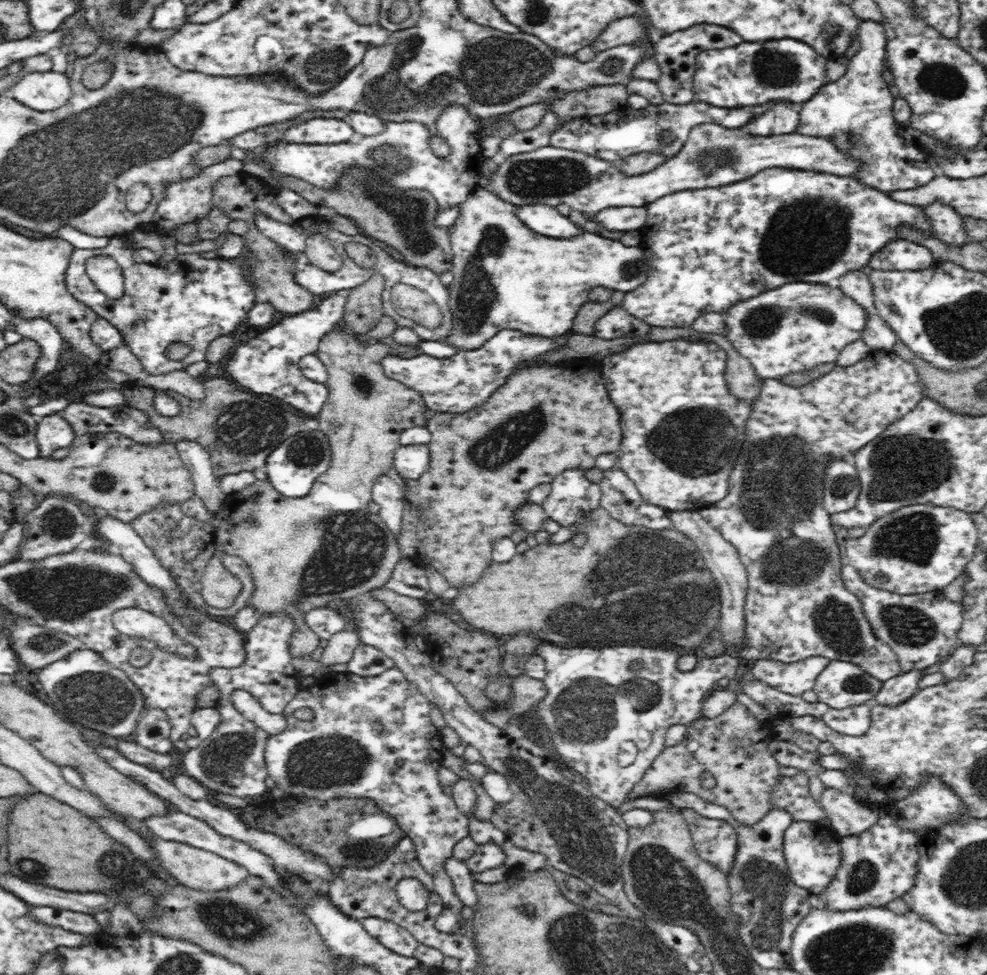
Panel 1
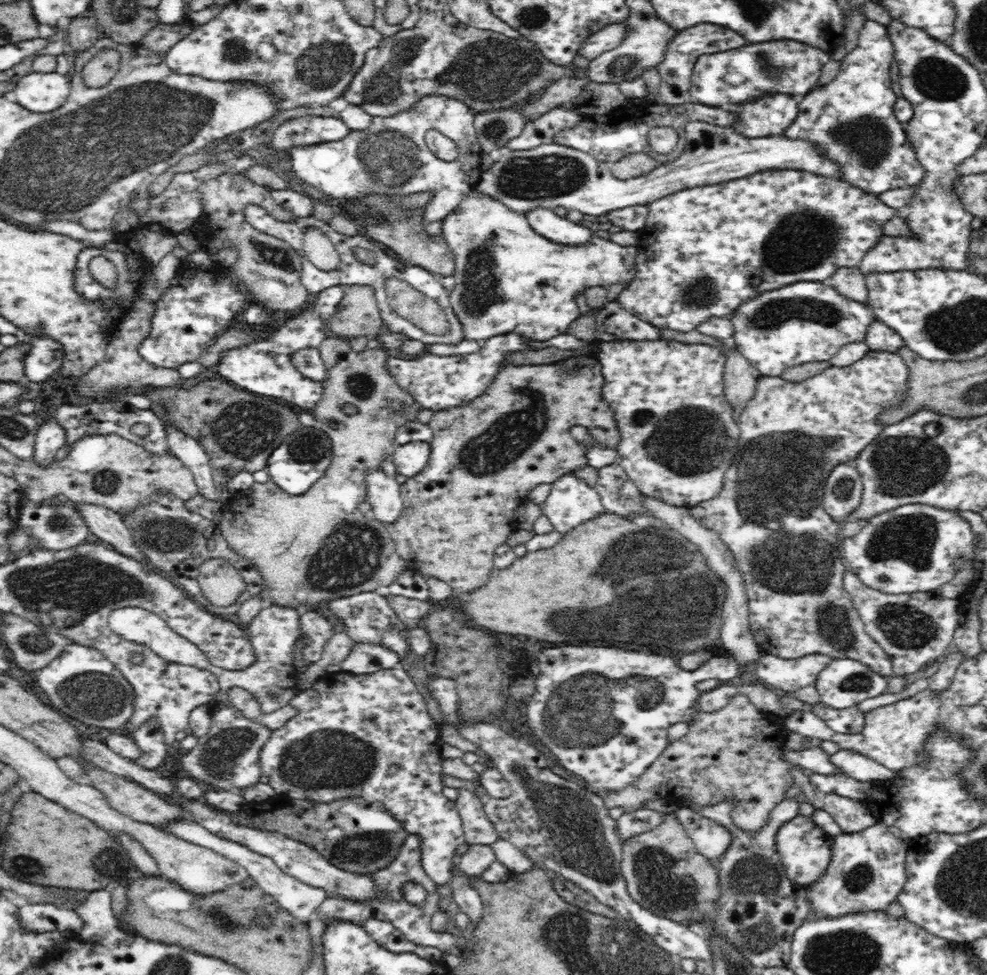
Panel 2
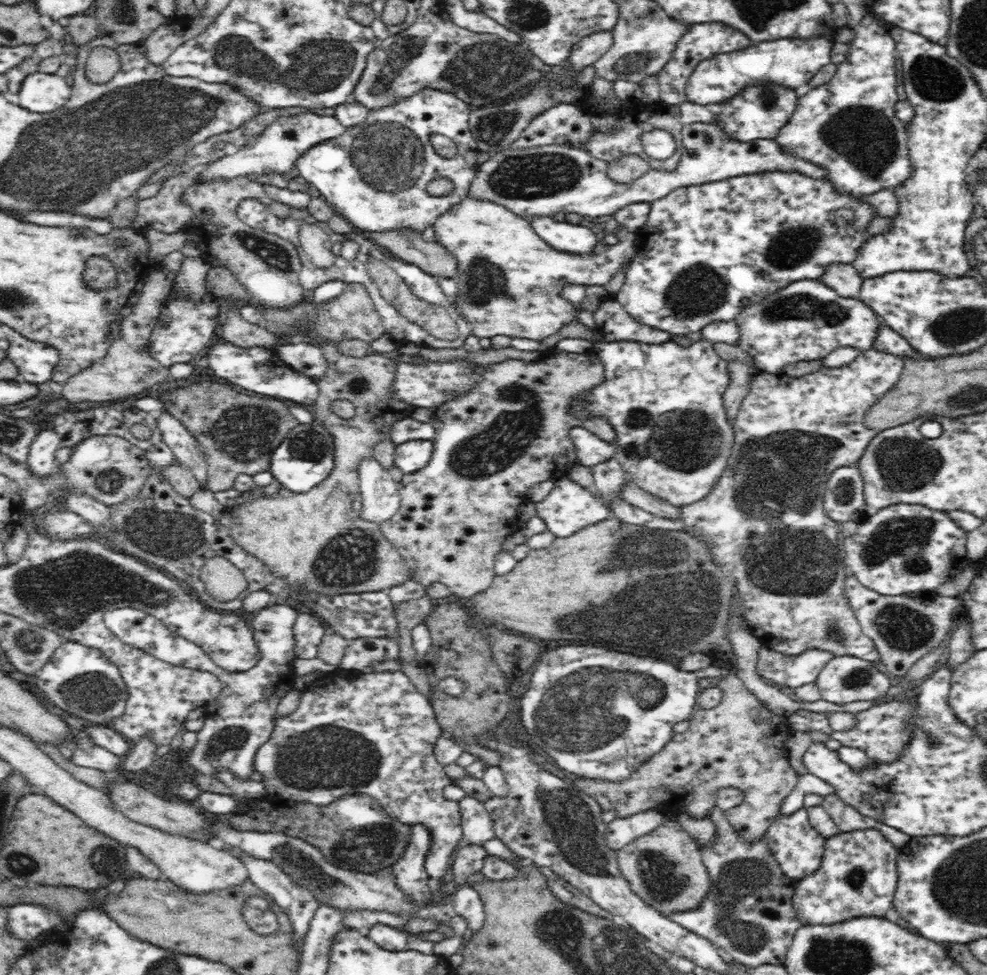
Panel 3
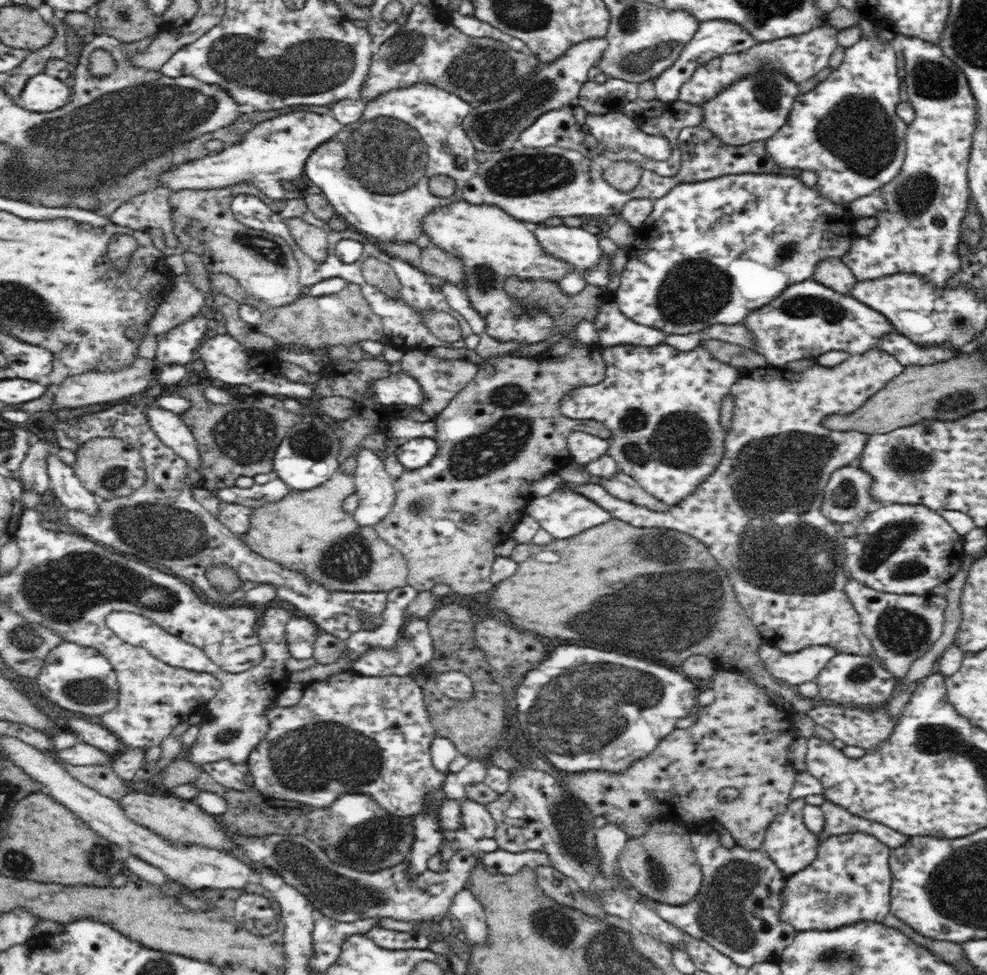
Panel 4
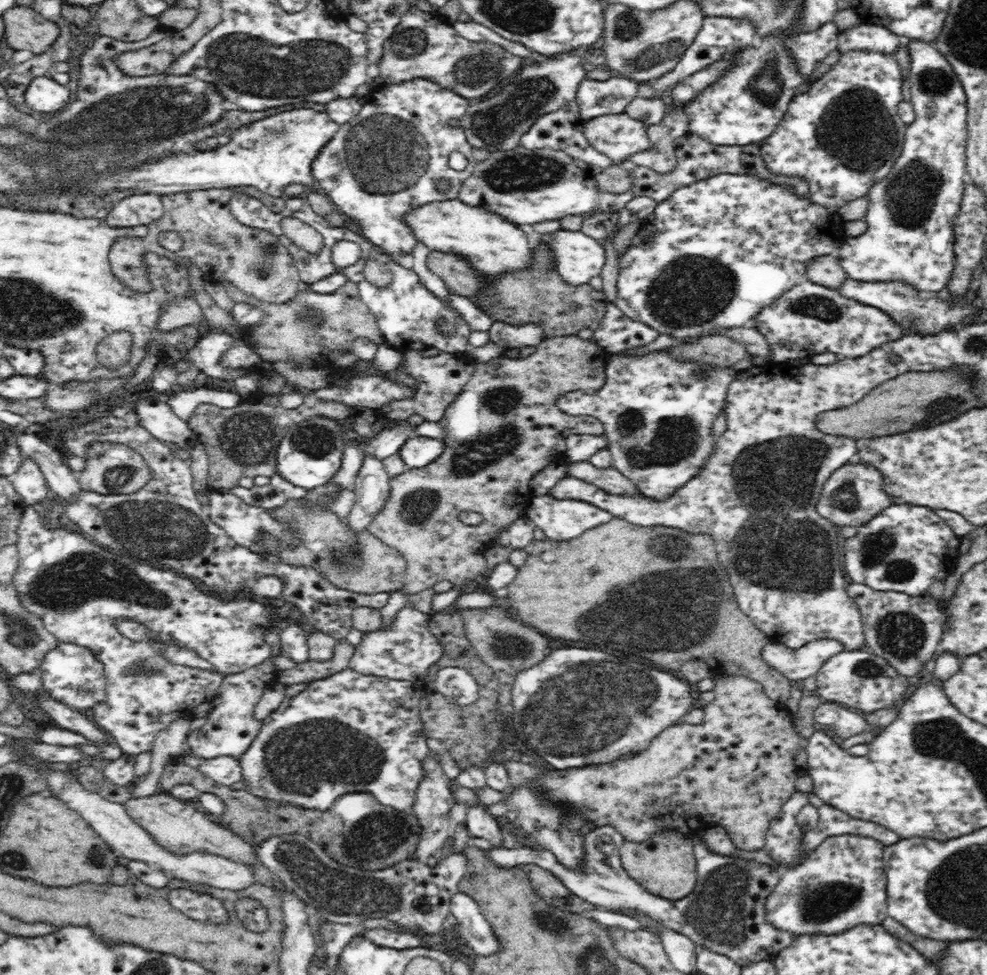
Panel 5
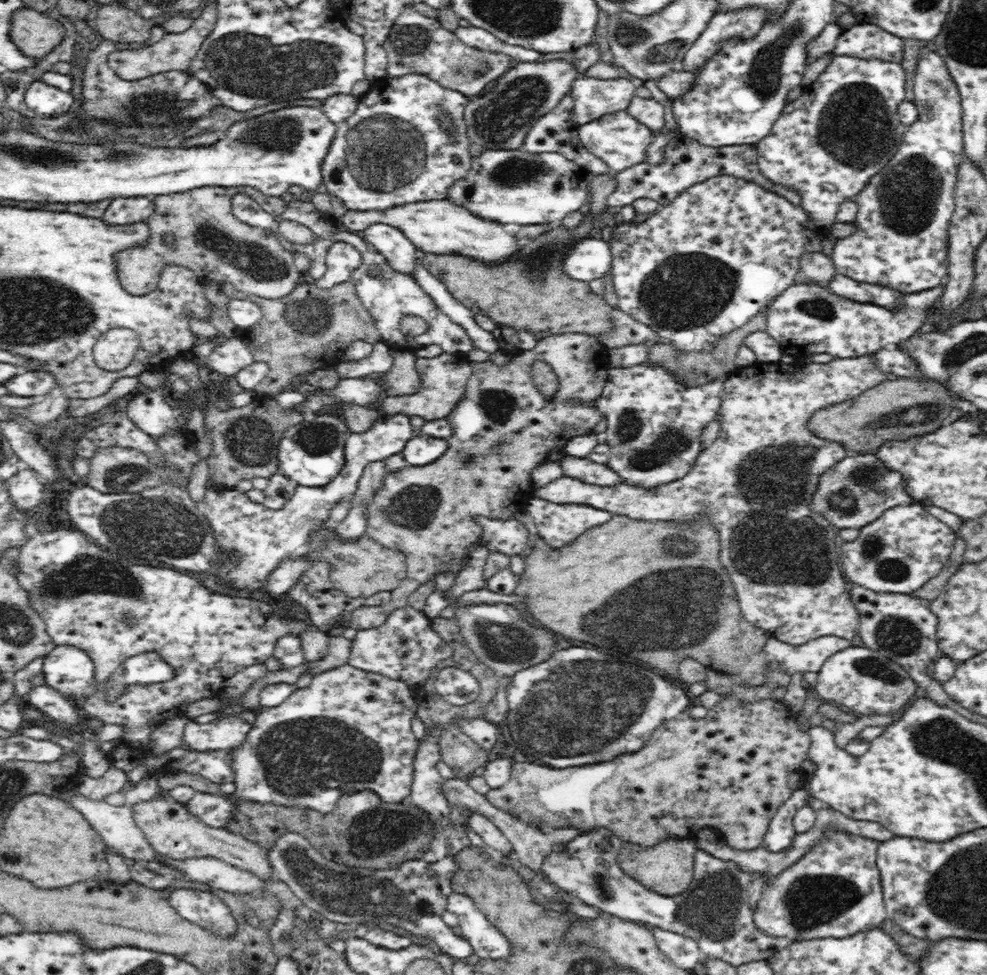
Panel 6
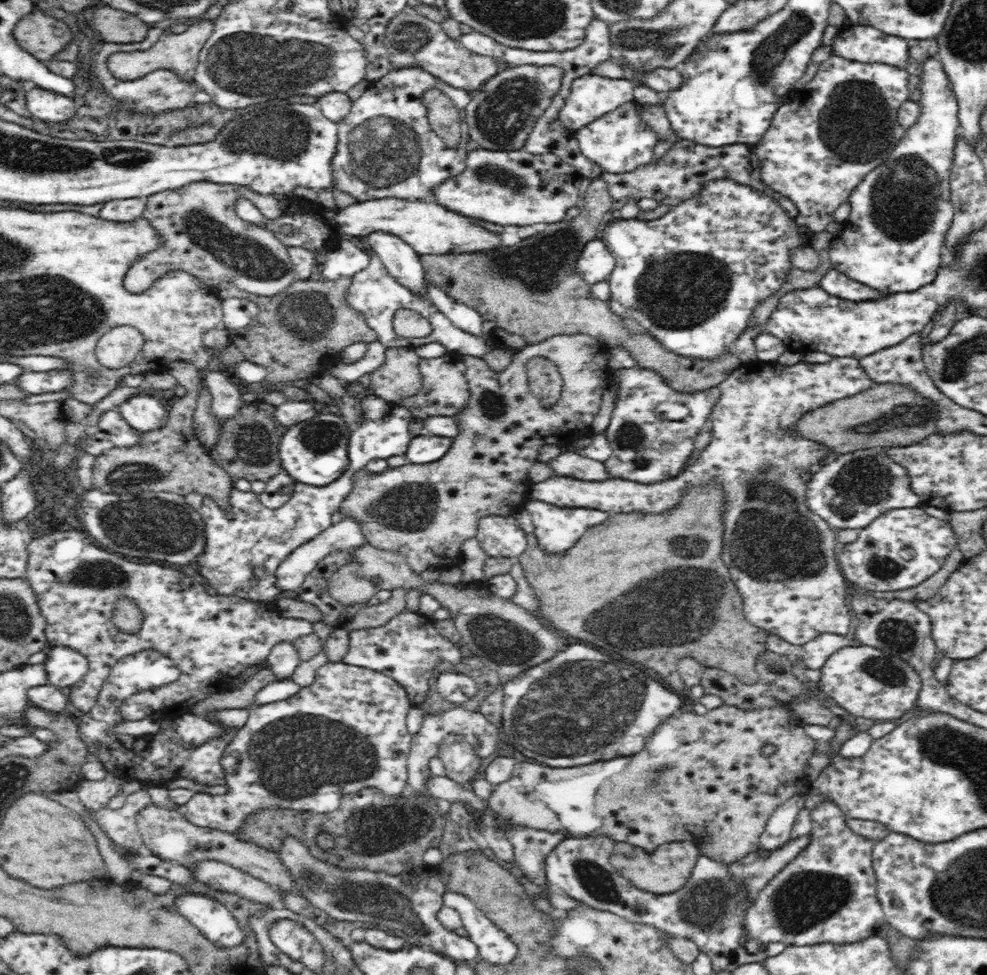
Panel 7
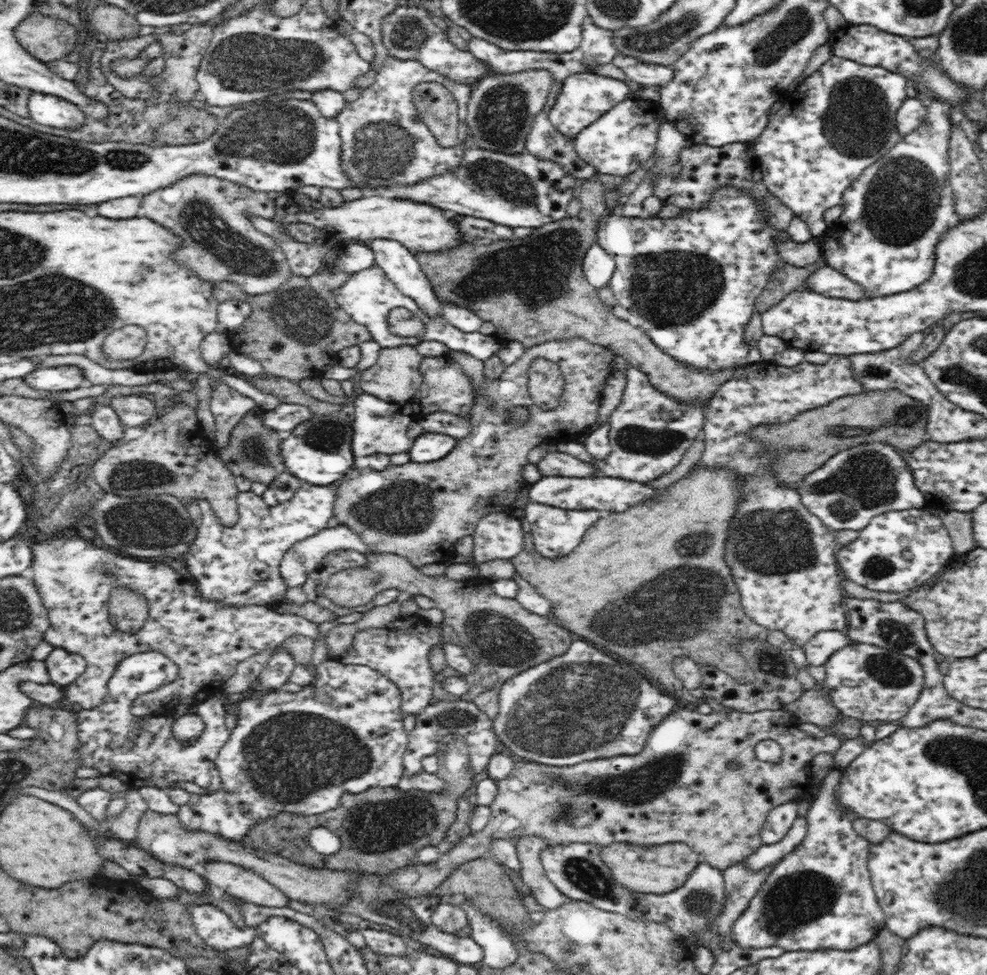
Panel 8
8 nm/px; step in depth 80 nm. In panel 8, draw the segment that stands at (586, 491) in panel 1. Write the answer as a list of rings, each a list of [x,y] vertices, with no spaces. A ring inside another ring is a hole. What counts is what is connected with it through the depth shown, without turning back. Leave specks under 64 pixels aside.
[[[530,502],[525,508],[525,519],[530,526],[534,549],[544,558],[555,559],[570,554],[583,539],[592,524],[604,513],[587,509],[560,509],[551,505]]]

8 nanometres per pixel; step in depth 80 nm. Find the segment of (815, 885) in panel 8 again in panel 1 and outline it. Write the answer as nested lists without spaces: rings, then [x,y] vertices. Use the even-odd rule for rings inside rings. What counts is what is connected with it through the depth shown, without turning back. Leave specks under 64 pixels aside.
[[[888,813],[880,814],[877,823],[873,824],[868,830],[858,835],[839,836],[840,849],[843,860],[839,865],[839,870],[837,871],[835,878],[830,882],[830,885],[822,893],[818,894],[818,896],[824,899],[824,907],[828,908],[829,910],[832,910],[833,912],[848,912],[868,907],[882,908],[885,907],[886,904],[888,904],[888,902],[890,902],[891,900],[894,900],[898,897],[902,897],[913,886],[913,883],[915,882],[915,873],[917,872],[917,863],[919,860],[919,850],[917,850],[917,845],[919,841],[921,841],[920,835],[898,827],[898,825],[894,823],[894,819],[892,819],[892,817],[888,815]]]

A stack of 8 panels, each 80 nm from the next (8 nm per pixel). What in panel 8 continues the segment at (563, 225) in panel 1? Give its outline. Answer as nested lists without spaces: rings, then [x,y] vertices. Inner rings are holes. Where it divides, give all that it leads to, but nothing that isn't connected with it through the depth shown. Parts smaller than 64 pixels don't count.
[[[597,242],[585,252],[583,273],[592,288],[608,287],[614,271],[614,259]]]

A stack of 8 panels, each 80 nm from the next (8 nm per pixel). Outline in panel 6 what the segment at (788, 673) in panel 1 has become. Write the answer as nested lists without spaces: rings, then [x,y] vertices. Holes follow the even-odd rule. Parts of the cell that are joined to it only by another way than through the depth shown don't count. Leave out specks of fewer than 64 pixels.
[[[828,635],[795,646],[768,636],[764,651],[781,666],[782,671],[792,676],[794,673],[818,672],[829,656],[854,644],[845,638]]]

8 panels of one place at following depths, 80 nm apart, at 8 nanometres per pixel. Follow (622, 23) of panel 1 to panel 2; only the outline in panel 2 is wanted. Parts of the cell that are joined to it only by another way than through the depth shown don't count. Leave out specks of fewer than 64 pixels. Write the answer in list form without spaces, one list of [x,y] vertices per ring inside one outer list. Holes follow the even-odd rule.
[[[622,23],[612,24],[612,26],[602,28],[602,30],[586,39],[578,48],[576,56],[584,57],[589,61],[594,60],[604,51],[616,48],[618,44],[624,41],[624,38],[625,26]]]

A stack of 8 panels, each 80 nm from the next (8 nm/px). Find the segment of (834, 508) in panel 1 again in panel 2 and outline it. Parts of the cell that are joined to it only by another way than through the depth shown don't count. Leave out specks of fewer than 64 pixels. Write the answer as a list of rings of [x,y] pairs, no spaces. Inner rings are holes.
[[[853,463],[837,464],[824,485],[825,512],[837,522],[844,522],[861,504],[863,484]]]

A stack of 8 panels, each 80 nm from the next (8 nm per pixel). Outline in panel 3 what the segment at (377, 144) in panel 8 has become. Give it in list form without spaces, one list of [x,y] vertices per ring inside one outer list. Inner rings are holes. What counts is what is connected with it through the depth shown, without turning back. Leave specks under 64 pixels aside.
[[[426,87],[412,96],[400,96],[390,106],[368,108],[368,116],[360,124],[345,127],[342,135],[307,150],[296,161],[296,173],[316,186],[321,196],[359,232],[367,235],[371,232],[412,229],[422,233],[442,212],[467,197],[470,182],[481,166],[481,158],[476,157],[479,151],[476,139],[472,137],[468,125],[472,108],[459,96],[435,88]],[[435,133],[443,134],[454,142],[457,147],[454,157],[441,157],[436,153],[430,142],[430,137]]]

